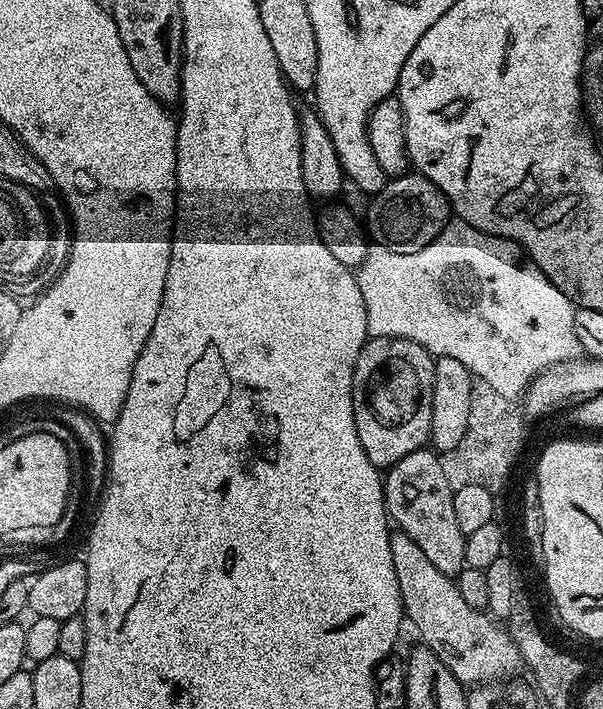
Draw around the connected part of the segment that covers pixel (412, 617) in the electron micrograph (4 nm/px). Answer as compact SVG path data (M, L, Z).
M393 531L390 535L390 558L394 561L394 574L398 578L398 590L404 603L407 623L416 627L417 634L424 639L421 640L423 647L434 650L434 654L438 654L438 658L450 666L450 674L454 674L454 678L458 678L465 686L479 686L489 682L503 682L515 677L519 673L516 671L521 671L520 651L507 631L487 611L468 605L462 594L458 594L455 579L442 574L442 570L438 570L438 566L428 560L414 538L402 531Z

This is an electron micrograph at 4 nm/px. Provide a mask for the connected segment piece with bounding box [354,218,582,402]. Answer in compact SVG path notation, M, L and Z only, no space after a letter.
M453 219L440 231L438 238L434 238L434 242L430 242L430 246L422 246L422 250L414 250L414 254L391 252L383 244L373 243L354 275L359 290L362 292L362 302L366 302L366 322L368 323L369 337L402 338L422 346L434 358L438 356L455 358L457 362L462 362L462 366L466 366L466 370L477 381L480 381L487 388L498 390L498 394L502 394L507 400L517 401L539 372L545 372L555 364L575 360L581 355L582 349L578 342L578 334L574 334L574 314L577 305L572 303L572 299L566 294L562 294L562 290L558 290L558 286L554 286L554 282L550 282L550 278L546 278L546 274L542 274L540 267L524 253L520 245L501 236L486 234L482 230L470 226L465 220Z

